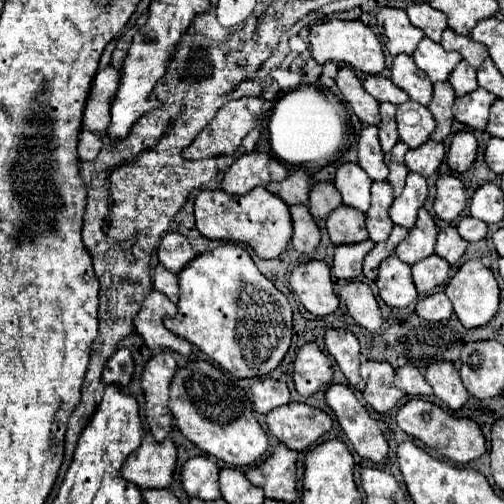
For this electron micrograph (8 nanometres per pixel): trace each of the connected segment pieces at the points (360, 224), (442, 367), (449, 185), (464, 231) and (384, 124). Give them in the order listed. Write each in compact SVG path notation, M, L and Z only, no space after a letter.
M339 206L335 208L327 222L327 232L333 244L357 244L367 240L367 228L365 228L365 214L349 208L349 206Z
M443 360L443 362L429 364L427 372L425 372L425 380L431 384L433 394L441 402L445 402L451 410L459 410L469 398L453 362Z
M439 176L437 180L437 196L433 202L433 210L435 214L445 220L451 222L455 220L461 210L467 206L467 194L465 194L465 186L459 178L455 176Z
M465 216L465 218L461 218L457 232L463 240L477 242L477 240L483 240L487 236L487 224L483 220L473 218L473 216Z
M381 102L381 122L379 122L379 144L383 152L389 152L399 136L397 136L397 122L395 122L395 104L391 102Z

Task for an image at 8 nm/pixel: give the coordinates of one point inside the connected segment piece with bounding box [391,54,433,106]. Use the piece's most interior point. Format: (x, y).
(404, 73)

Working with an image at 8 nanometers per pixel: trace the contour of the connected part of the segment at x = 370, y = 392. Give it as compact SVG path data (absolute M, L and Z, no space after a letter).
M367 360L361 364L361 374L367 382L367 388L363 390L363 398L375 412L383 414L391 410L405 396L405 392L393 386L395 370L391 364Z

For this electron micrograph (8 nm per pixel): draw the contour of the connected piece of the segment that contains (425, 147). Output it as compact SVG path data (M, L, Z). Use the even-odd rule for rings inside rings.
M427 140L419 148L413 148L405 154L405 166L411 172L417 172L427 178L439 170L443 158L445 158L443 144L435 142L435 140Z

